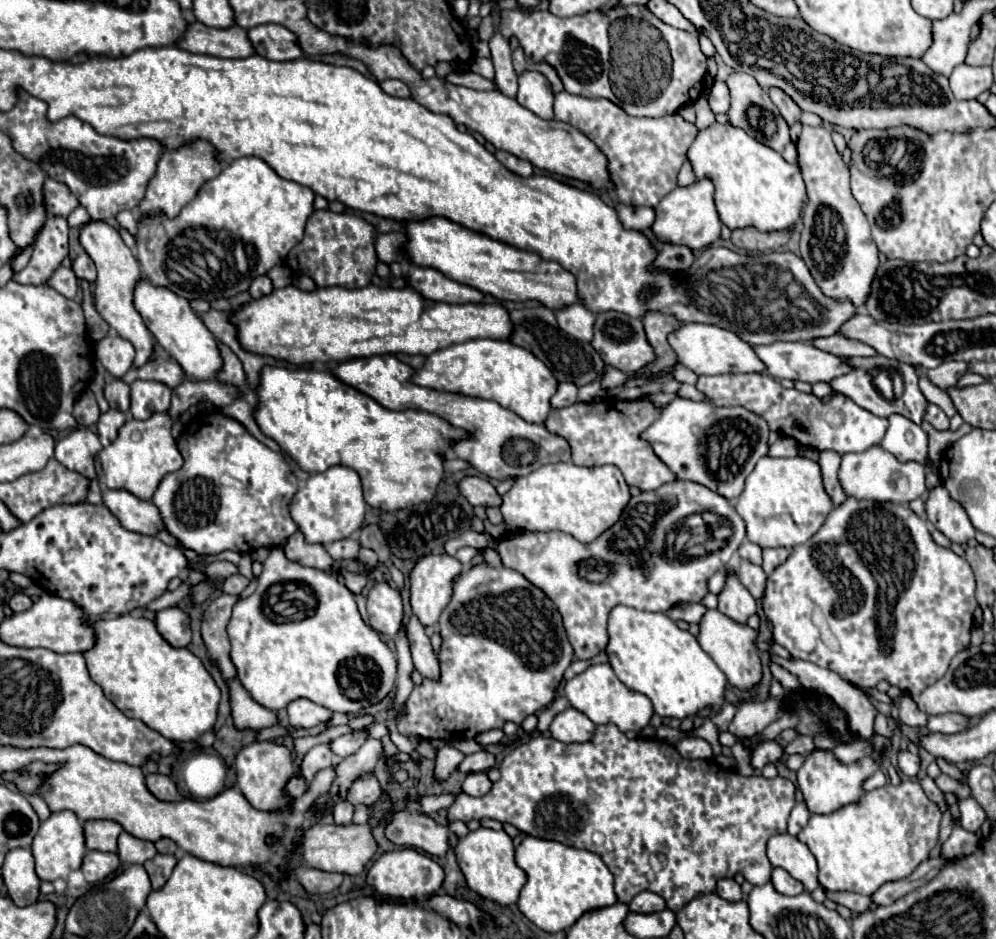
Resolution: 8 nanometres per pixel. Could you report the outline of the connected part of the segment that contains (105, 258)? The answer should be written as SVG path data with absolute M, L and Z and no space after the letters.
M88 221L86 225L82 225L78 241L80 241L80 245L90 255L90 259L94 261L94 265L98 269L98 279L96 279L96 311L110 323L112 329L116 329L116 333L120 337L128 339L134 345L134 349L136 349L134 367L142 367L150 359L150 353L152 353L156 341L150 335L150 331L146 329L142 317L134 309L134 305L132 305L134 285L142 277L142 273L138 269L136 257L126 247L126 243L122 241L120 233L112 225L104 223L104 221Z

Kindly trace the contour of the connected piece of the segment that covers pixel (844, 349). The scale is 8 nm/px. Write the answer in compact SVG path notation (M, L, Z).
M832 335L832 337L818 337L812 341L814 347L828 351L828 353L836 353L836 355L848 355L848 357L870 357L876 351L872 351L872 347L864 345L864 343L856 343L852 339L844 339L842 335Z

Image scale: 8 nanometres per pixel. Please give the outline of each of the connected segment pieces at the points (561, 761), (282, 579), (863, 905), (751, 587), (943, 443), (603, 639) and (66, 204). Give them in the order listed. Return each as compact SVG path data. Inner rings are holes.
M598 725L594 731L594 737L590 741L584 743L560 743L552 737L532 737L530 741L518 745L516 749L512 749L500 763L500 773L502 777L492 785L492 789L484 795L484 797L470 797L466 793L460 793L456 797L456 801L448 807L448 821L460 819L460 821L470 821L470 819L482 819L482 817L490 817L496 819L500 823L510 823L514 825L518 831L522 831L524 835L532 835L538 839L546 839L546 841L558 841L564 843L568 847L576 847L576 849L586 849L592 851L596 855L600 855L604 859L604 841L606 841L606 859L612 861L604 861L608 865L608 869L614 875L614 889L616 889L616 897L618 903L630 903L634 895L642 893L642 891L652 891L656 895L660 895L666 901L666 907L670 911L680 911L684 905L688 905L692 899L702 897L706 893L716 893L716 883L720 879L732 879L736 873L742 873L746 881L750 881L752 885L764 885L770 881L770 873L772 873L772 865L770 859L766 857L766 843L770 837L786 833L786 821L790 817L790 811L794 807L794 783L782 777L774 777L774 779L766 779L766 777L744 777L736 771L728 771L722 769L720 765L714 765L714 761L704 761L704 759L684 759L674 745L662 741L662 739L628 739L624 733L620 733L616 727L612 725ZM650 855L664 855L666 863L660 871L654 871L650 867Z
M274 547L262 565L264 571L258 577L256 591L234 605L226 627L232 645L230 659L238 671L240 683L252 695L252 699L266 709L278 711L284 709L290 701L304 697L322 707L328 707L330 711L348 715L356 715L362 709L382 701L394 689L396 657L376 635L376 631L362 621L354 595L342 583L338 583L334 575L288 561L282 547ZM286 583L308 587L314 593L314 599L310 603L300 599L282 599Z
M826 891L826 897L832 899L832 901L836 901L838 905L844 905L844 907L852 909L854 913L864 913L872 905L872 897L860 895L860 893L848 893L848 891L830 893L830 891Z
M740 559L740 565L736 569L736 575L740 577L742 585L752 593L754 599L760 599L764 593L764 585L766 585L766 573L762 571L760 565L750 563L748 559Z
M922 423L922 429L926 431L928 435L928 459L926 461L936 461L936 459L942 459L944 451L956 441L960 439L960 435L966 435L968 433L968 427L962 425L958 431L936 431L930 423Z
M676 481L672 485L662 485L660 489L656 489L656 493L648 491L632 497L620 517L620 523L608 529L606 533L602 533L596 541L588 545L560 531L554 531L554 533L520 531L514 537L504 537L500 541L498 553L502 557L504 567L510 567L522 573L530 583L534 583L554 601L554 605L558 607L564 619L564 627L576 657L590 659L600 651L604 651L608 643L606 621L608 621L610 609L616 603L624 603L644 611L668 611L678 603L698 603L708 593L706 589L708 577L720 571L720 567L724 567L730 561L730 557L734 555L734 551L740 547L744 539L746 539L746 525L726 497L692 481ZM652 495L658 495L662 505L668 509L660 513L660 507L652 503ZM648 507L654 509L656 523L648 533L648 551L646 551L648 559L642 565L636 565L636 559L632 559L632 555L628 553L618 551L614 541L616 541L616 535L630 533L632 523L640 523L640 517L642 513L648 513ZM702 511L712 511L716 515L726 517L734 531L732 537L720 551L702 555L700 559L668 563L668 559L664 559L664 531L668 531L668 527L672 527L676 519L686 519L688 515L702 513Z
M46 179L44 193L46 193L46 203L48 203L48 213L68 217L76 209L76 205L78 205L76 195L72 195L68 185L64 185L60 181Z

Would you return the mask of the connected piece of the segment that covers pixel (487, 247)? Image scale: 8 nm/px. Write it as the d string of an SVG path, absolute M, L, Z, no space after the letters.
M444 217L408 221L406 225L408 225L406 257L414 265L434 267L442 271L446 277L470 285L482 293L488 293L498 301L534 299L554 311L580 303L576 277L570 271L564 271L564 267L560 267L556 261L544 261L536 253L508 247L506 243L488 239L486 235L474 233Z

